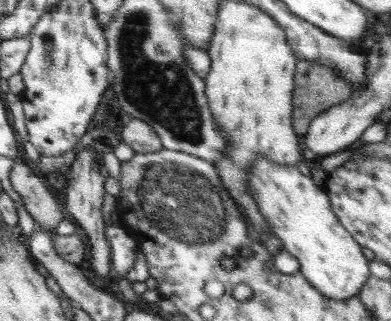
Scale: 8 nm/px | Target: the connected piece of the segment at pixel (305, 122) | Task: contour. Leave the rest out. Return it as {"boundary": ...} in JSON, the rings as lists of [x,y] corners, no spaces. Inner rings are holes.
{"boundary":[[[303,59],[298,62],[297,72],[293,95],[293,119],[297,135],[304,137],[309,132],[309,127],[314,118],[323,114],[326,110],[348,101],[354,91],[336,67],[328,67],[326,64]]]}

